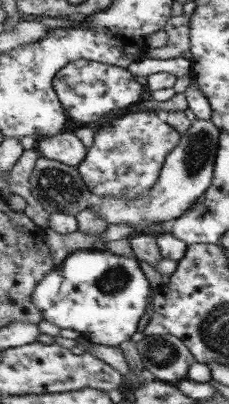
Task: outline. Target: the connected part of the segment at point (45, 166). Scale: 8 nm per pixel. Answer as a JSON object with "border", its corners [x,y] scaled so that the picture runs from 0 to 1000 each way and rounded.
{"border":[[[179,386],[153,396],[122,450],[135,483],[175,502],[183,522],[210,530],[271,527],[275,532],[323,535],[384,507],[410,507],[415,500],[437,498],[424,483],[376,465],[332,411],[310,413]]]}

